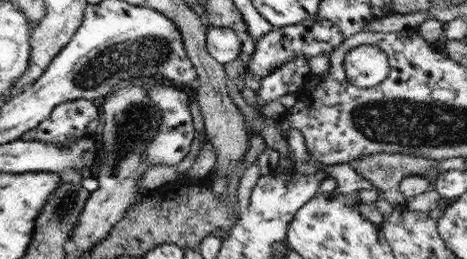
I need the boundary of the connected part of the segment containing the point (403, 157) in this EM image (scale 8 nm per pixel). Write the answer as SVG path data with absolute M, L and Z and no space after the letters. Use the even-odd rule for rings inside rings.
M371 153L361 155L351 162L355 172L370 182L372 187L381 191L380 196L393 207L404 204L406 198L397 190L404 176L419 173L428 181L427 191L434 189L434 179L437 176L435 167L439 160L406 154Z

